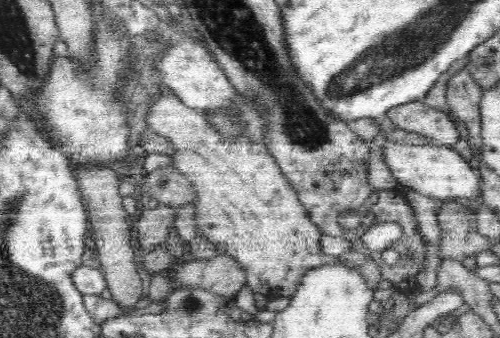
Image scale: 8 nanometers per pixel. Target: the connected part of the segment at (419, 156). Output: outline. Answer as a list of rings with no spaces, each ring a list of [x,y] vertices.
[[[387,142],[383,149],[383,159],[399,184],[411,189],[412,193],[433,199],[449,197],[467,197],[475,199],[479,193],[479,173],[469,167],[463,157],[453,151],[452,147],[439,146],[433,143],[419,145],[402,145]]]

